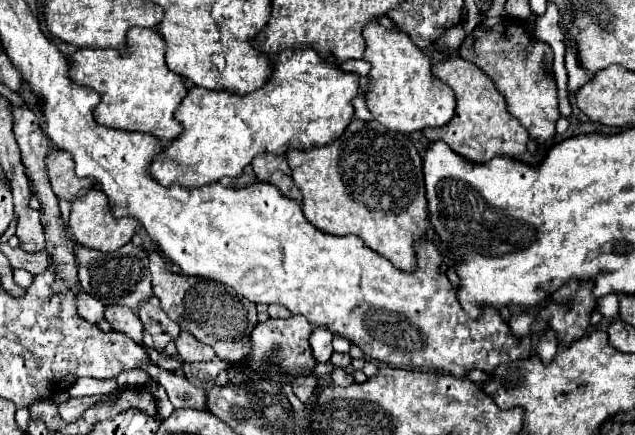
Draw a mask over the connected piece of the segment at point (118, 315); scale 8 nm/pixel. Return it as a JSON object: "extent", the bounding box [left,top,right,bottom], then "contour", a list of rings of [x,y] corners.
{"extent":[105,305,145,343],"contour":[[[109,305],[105,311],[105,319],[111,323],[111,329],[125,333],[137,343],[143,341],[143,331],[145,331],[143,323],[137,317],[137,313],[133,313],[131,309],[121,307],[121,305]]]}

